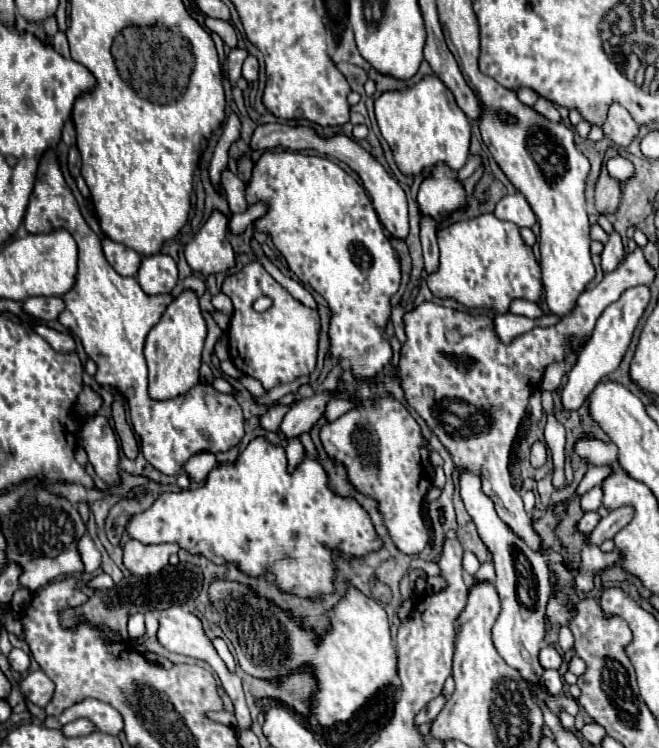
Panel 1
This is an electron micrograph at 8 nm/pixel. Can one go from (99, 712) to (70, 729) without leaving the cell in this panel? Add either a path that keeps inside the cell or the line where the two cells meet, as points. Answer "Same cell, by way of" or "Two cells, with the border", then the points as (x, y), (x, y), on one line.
Two cells, with the border (62, 729), (66, 724), (78, 718), (85, 718), (96, 726), (97, 731)

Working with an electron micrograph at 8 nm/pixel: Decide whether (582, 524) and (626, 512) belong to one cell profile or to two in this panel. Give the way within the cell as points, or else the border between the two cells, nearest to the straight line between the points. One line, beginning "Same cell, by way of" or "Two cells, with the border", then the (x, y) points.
Two cells, with the border (585, 537), (588, 534), (590, 534), (590, 532), (592, 532), (592, 530), (598, 525), (598, 522), (601, 520), (601, 518)

